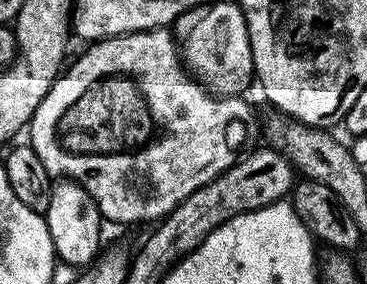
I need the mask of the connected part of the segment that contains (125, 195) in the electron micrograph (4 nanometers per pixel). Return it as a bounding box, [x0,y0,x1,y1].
[30,27,252,225]

